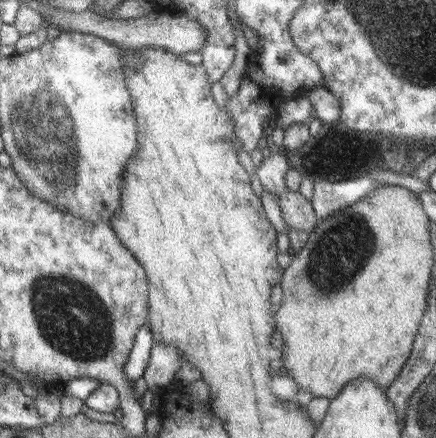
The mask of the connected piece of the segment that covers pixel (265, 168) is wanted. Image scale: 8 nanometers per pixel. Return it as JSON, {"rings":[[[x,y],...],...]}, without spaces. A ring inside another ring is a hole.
{"rings":[[[283,151],[277,154],[267,153],[262,165],[257,168],[256,174],[266,191],[278,198],[282,193],[288,191],[286,188],[286,173],[291,167],[288,159],[284,157]]]}

